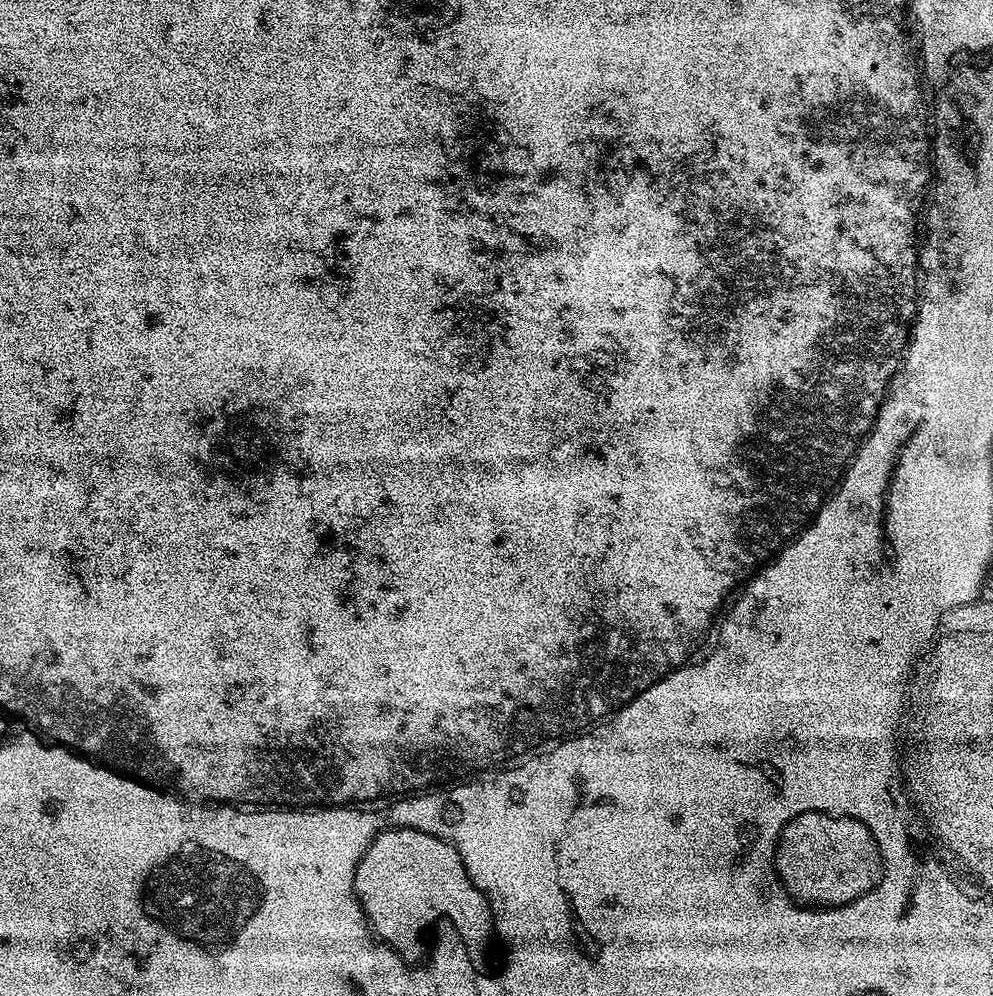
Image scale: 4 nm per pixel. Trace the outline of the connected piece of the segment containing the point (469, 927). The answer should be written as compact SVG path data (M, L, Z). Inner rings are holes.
M387 828L380 832L358 862L354 886L372 931L409 962L419 961L424 952L425 937L416 936L416 928L417 932L423 930L430 917L441 918L447 912L456 923L455 935L464 939L463 947L472 953L473 961L486 959L492 940L494 944L488 899L470 882L456 847L442 838L434 838L434 834L422 834L422 830L413 828ZM416 904L428 904L428 913L416 916Z

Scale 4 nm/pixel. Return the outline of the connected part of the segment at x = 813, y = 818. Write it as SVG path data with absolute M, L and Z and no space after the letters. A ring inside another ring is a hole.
M812 811L800 814L783 828L777 840L776 875L789 899L805 907L832 907L879 887L884 860L870 830L857 819Z

